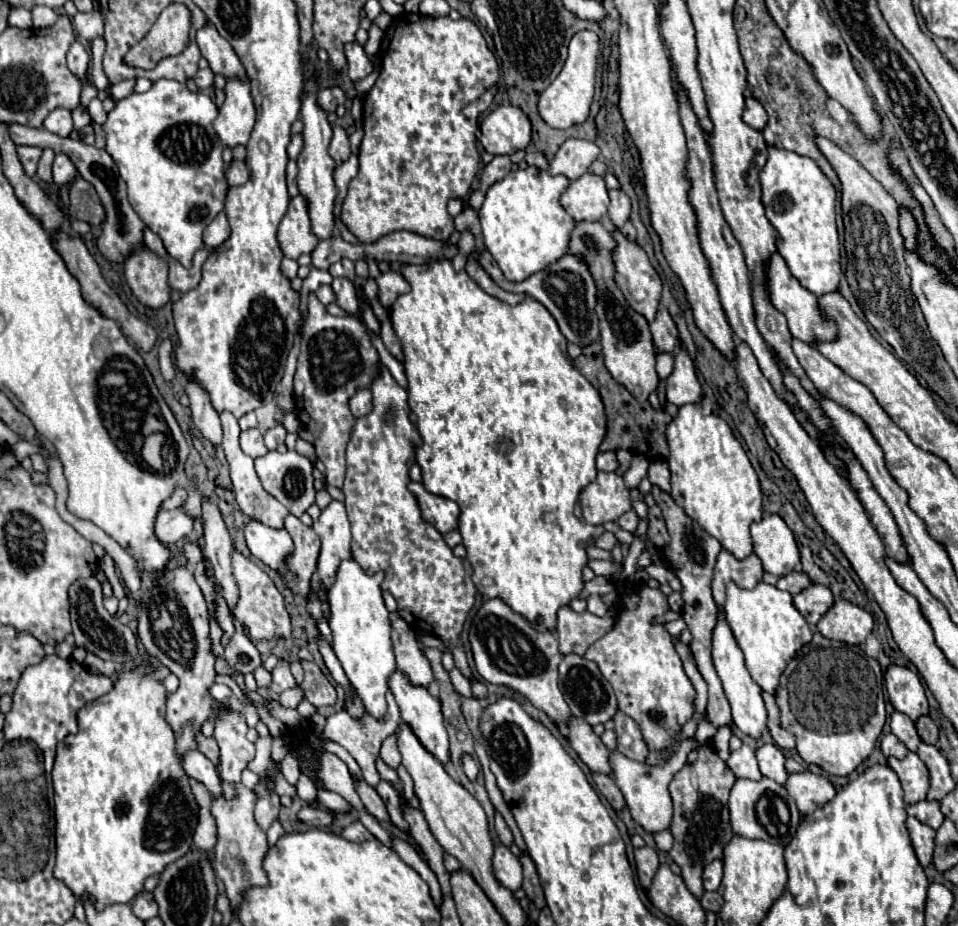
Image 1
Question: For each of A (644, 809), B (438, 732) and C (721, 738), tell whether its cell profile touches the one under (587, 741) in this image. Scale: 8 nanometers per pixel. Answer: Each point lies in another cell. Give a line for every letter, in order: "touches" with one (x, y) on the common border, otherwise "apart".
A: touches (610, 765)
B: apart
C: apart

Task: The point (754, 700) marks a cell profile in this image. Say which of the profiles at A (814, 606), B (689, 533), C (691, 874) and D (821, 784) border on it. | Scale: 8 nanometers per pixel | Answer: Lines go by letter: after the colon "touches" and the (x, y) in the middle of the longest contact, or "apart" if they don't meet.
A: apart
B: touches (716, 670)
C: apart
D: apart

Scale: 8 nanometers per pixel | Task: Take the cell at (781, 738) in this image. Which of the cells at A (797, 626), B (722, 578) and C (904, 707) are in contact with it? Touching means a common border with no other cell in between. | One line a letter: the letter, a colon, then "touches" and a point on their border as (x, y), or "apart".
A: touches (768, 693)
B: apart
C: apart

